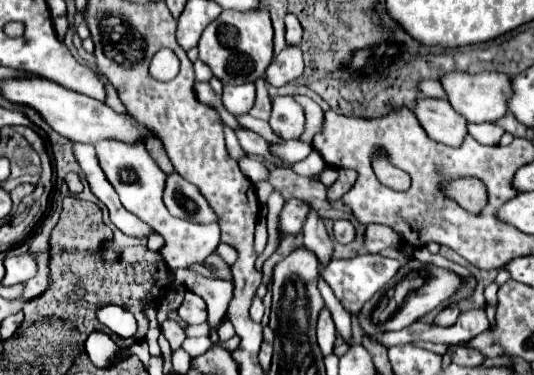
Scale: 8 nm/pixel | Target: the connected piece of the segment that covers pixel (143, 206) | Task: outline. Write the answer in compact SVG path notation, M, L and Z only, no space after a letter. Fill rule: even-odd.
M100 141L96 143L96 155L100 161L100 167L104 169L108 181L116 189L122 205L134 213L138 219L148 223L154 231L158 231L164 239L164 261L170 269L180 269L188 267L190 263L200 263L200 257L194 255L210 255L214 253L220 243L221 231L217 223L200 225L198 223L188 223L182 219L176 219L168 213L162 197L164 197L164 181L166 173L154 163L150 153L146 151L144 145L126 145L118 141Z

